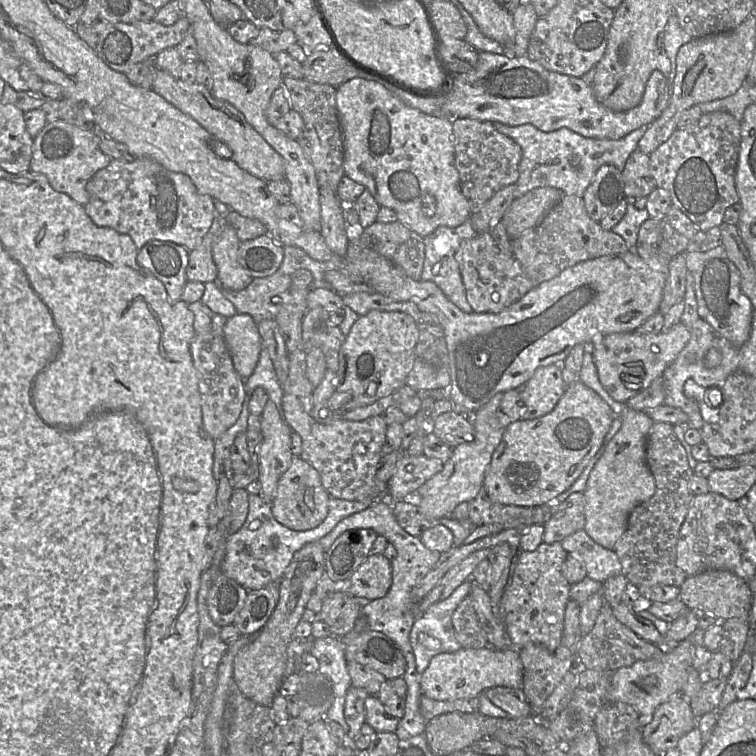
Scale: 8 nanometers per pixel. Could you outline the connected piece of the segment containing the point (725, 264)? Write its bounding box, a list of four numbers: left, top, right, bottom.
[685,244,754,347]

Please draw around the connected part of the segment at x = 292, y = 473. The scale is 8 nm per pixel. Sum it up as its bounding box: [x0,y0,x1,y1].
[271,456,329,531]

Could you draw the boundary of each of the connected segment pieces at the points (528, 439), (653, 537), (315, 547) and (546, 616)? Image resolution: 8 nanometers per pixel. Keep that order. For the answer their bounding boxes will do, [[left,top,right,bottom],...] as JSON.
[[483,379,614,507],[614,423,695,588],[234,541,325,707],[499,542,570,652]]

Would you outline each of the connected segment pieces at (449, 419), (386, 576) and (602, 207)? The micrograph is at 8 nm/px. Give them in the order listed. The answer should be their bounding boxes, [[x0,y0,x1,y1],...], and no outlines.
[[432,404,475,449],[341,554,392,601],[583,164,624,223]]

